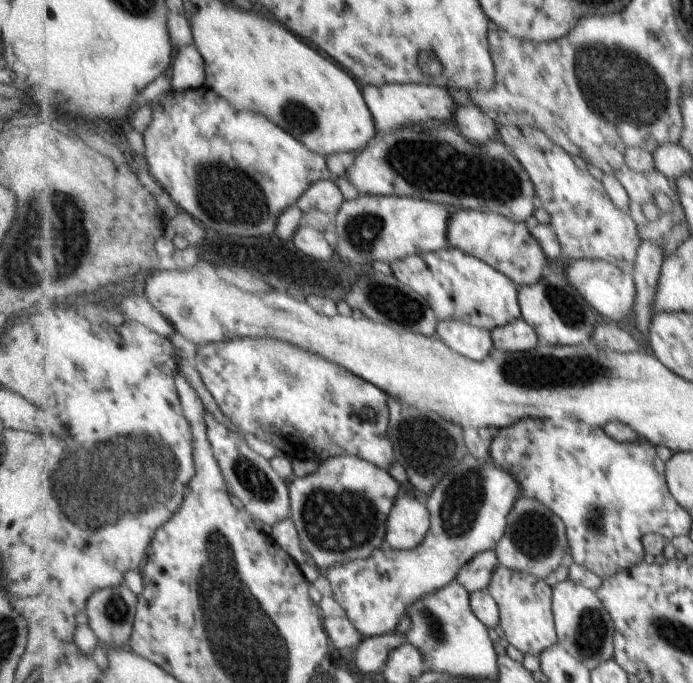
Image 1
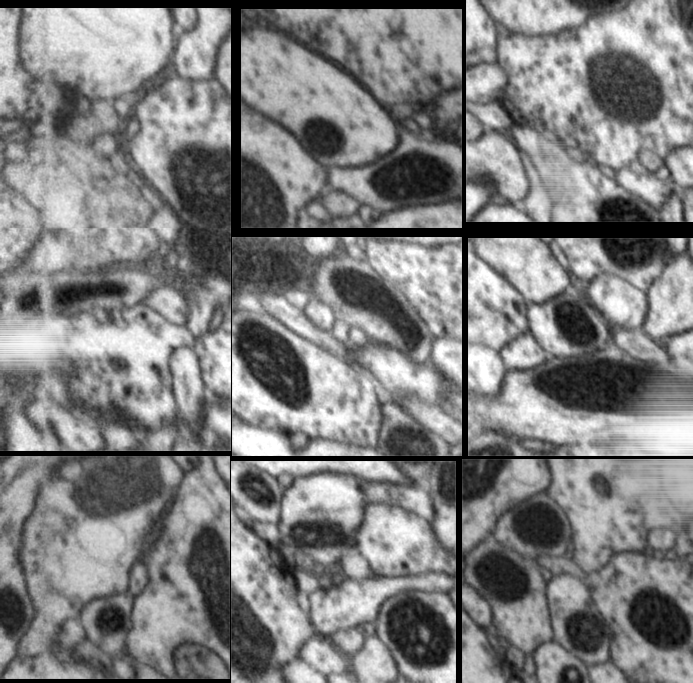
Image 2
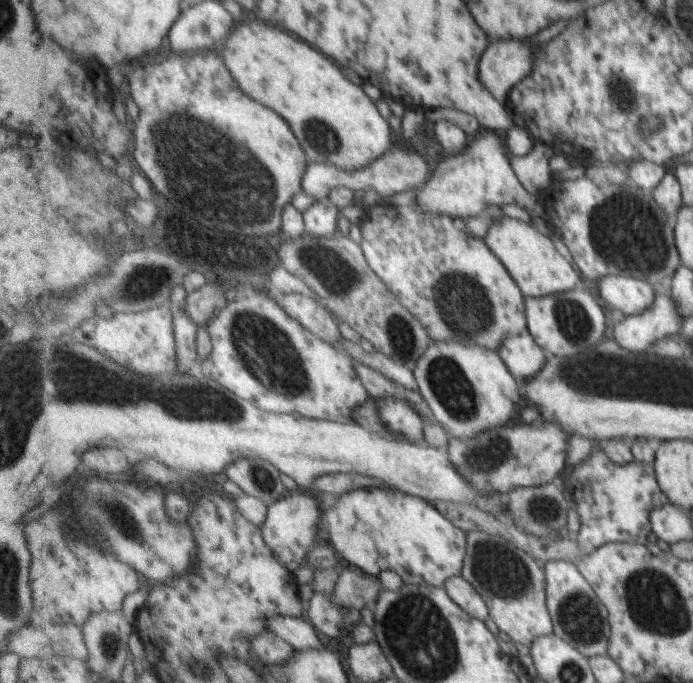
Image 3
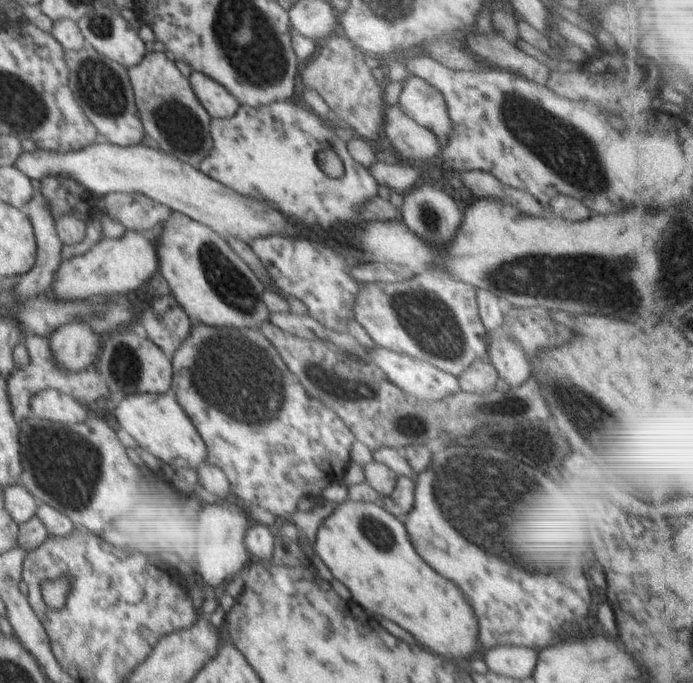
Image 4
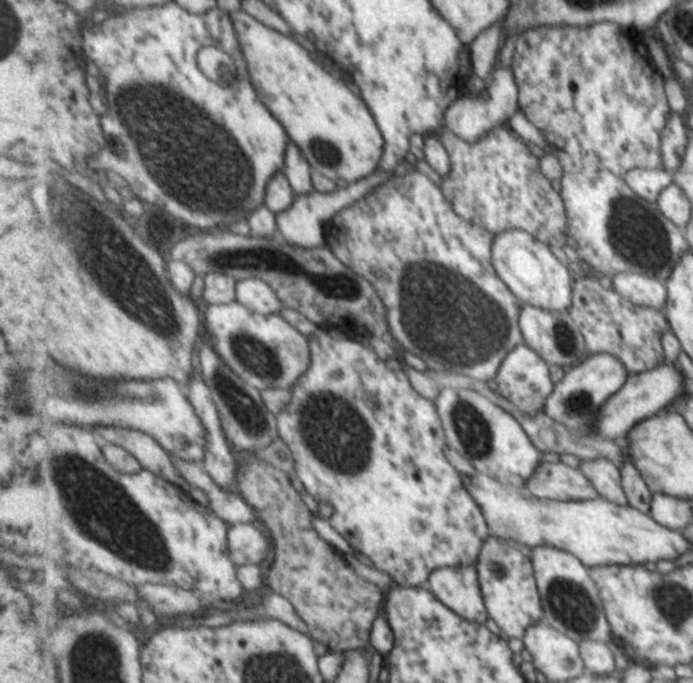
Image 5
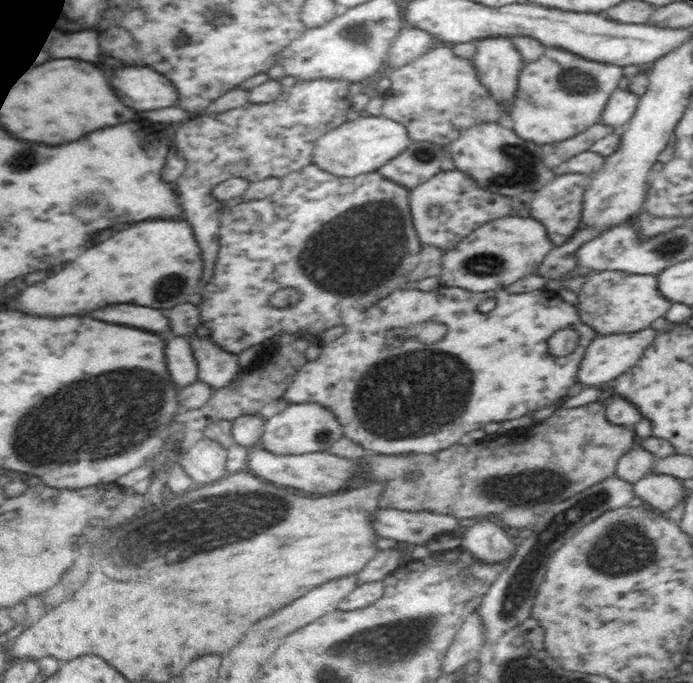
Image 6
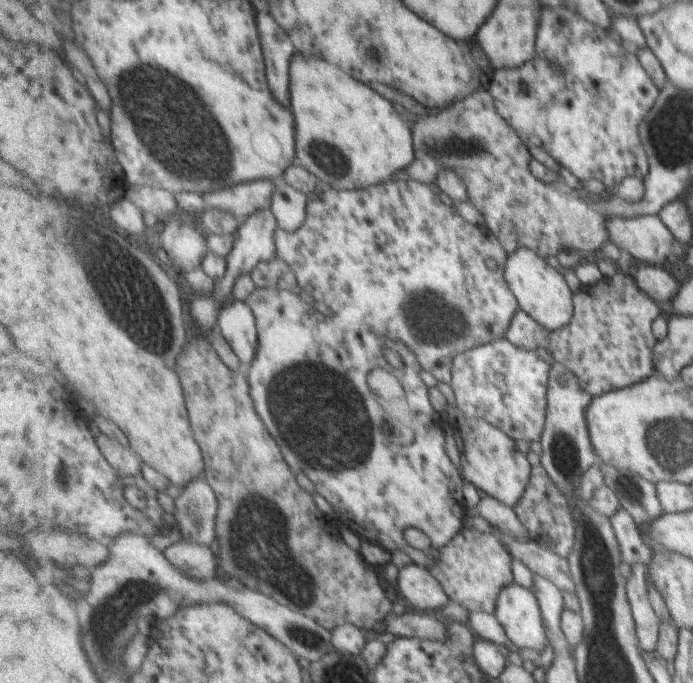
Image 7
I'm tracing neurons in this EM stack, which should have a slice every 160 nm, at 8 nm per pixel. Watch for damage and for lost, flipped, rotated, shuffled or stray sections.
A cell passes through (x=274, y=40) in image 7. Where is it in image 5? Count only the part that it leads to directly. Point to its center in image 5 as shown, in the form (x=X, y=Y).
(x=299, y=171)

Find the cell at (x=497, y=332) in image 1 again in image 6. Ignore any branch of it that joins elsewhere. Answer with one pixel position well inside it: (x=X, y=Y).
(x=465, y=203)

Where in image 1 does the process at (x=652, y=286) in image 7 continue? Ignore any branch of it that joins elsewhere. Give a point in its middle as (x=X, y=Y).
(x=612, y=292)

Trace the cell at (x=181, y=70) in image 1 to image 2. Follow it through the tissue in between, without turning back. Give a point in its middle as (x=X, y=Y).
(x=197, y=53)

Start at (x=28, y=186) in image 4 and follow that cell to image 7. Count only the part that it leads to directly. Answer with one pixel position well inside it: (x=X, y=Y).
(x=676, y=497)

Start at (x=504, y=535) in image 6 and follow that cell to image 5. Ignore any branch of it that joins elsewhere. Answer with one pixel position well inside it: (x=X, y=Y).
(x=251, y=545)

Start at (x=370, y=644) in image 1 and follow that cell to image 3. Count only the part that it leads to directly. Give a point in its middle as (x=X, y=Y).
(x=301, y=633)

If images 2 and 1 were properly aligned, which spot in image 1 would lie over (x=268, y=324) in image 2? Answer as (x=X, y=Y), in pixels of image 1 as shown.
(x=267, y=315)

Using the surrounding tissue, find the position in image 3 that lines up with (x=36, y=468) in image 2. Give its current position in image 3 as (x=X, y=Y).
(x=38, y=473)

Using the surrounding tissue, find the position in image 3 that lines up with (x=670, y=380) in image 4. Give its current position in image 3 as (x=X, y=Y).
(x=26, y=283)

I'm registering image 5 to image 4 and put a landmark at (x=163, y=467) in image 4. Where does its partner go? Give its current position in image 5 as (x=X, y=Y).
(x=538, y=228)

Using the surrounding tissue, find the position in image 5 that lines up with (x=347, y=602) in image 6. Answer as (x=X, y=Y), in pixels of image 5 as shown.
(x=107, y=444)

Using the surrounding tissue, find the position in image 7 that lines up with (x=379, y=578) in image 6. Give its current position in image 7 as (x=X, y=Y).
(x=141, y=464)

